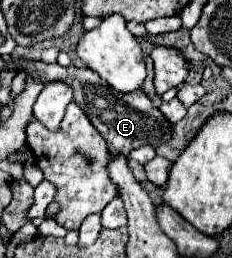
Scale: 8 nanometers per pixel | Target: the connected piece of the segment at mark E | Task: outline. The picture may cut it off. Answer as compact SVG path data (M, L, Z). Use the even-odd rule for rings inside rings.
M24 61L22 67L28 69L28 75L40 77L42 81L66 81L74 89L74 101L80 105L80 109L88 115L92 125L100 131L100 135L108 141L108 149L112 155L130 155L132 149L142 147L142 145L152 145L158 147L162 143L168 143L174 125L160 113L158 107L144 95L144 91L134 91L134 93L118 93L114 91L104 79L98 77L96 71L90 71L86 67L60 67L58 63L46 65L42 61ZM106 97L108 97L108 107L106 107Z

